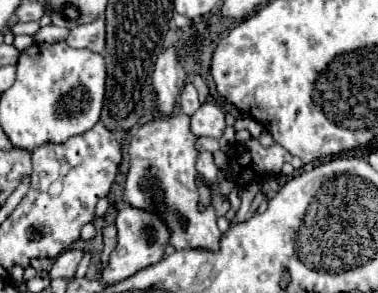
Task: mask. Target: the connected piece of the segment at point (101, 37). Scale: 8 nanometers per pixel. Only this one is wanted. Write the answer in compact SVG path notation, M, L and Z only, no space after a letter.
M97 18L87 26L71 28L67 36L67 44L71 48L89 48L93 52L105 50L105 18Z

